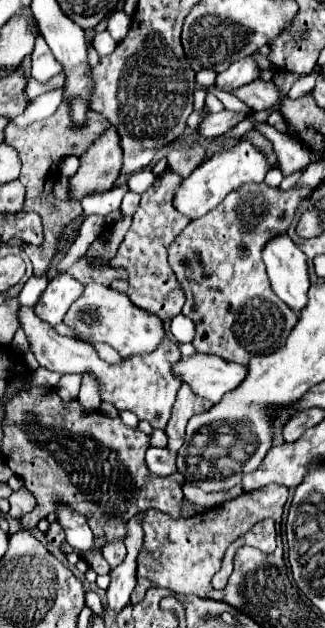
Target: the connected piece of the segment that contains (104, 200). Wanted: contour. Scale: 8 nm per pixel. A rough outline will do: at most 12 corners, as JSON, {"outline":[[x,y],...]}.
{"outline":[[127,183],[81,201],[81,216],[119,209]]}

